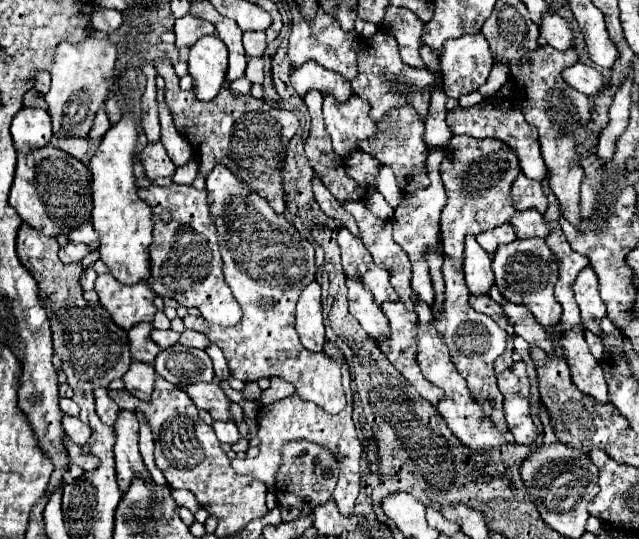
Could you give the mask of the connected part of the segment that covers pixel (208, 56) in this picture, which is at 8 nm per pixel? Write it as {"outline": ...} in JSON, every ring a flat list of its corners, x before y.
{"outline":[[201,36,189,52,189,74,193,76,193,92,199,100,213,100,225,84,227,48,215,36]]}

